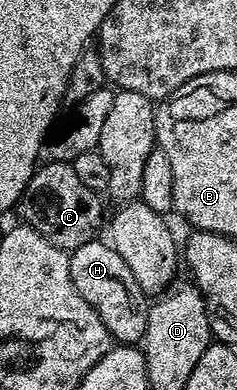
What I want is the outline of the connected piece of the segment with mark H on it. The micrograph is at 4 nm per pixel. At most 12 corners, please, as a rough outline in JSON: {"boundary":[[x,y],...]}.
{"boundary":[[114,246],[70,253],[70,274],[119,345],[137,346],[151,302]]}

